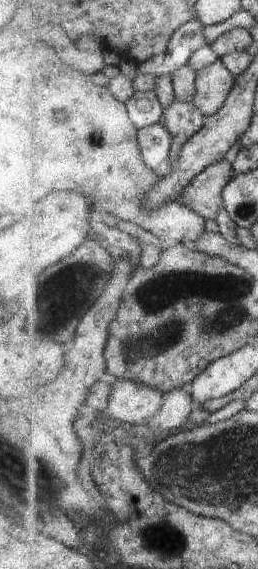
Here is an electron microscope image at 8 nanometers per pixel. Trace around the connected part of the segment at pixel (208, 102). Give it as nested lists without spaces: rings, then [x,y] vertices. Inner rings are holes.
[[[221,58],[197,72],[195,103],[206,118],[225,108],[236,84],[236,75]]]

